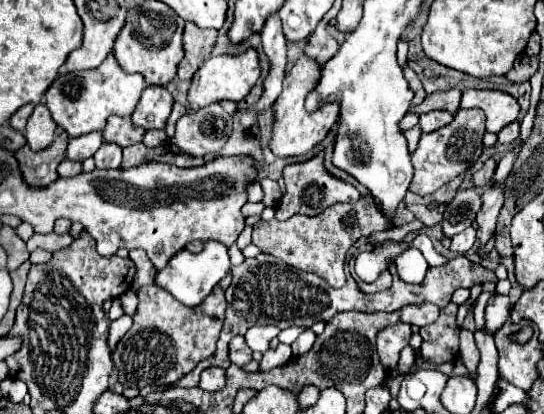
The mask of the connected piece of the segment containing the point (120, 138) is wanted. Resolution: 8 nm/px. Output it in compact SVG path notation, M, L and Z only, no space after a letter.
M110 116L108 124L104 128L104 140L116 142L122 148L142 142L144 134L146 134L146 130L132 124L132 118L128 118L128 116Z

